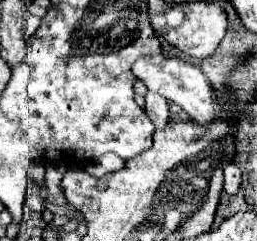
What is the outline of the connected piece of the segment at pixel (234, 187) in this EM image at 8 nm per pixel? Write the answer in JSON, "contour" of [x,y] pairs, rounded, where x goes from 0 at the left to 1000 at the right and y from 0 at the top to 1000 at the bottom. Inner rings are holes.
{"contour":[[[891,676],[891,693],[875,693],[875,801],[914,809],[930,776],[938,776],[938,710],[914,676]]]}

